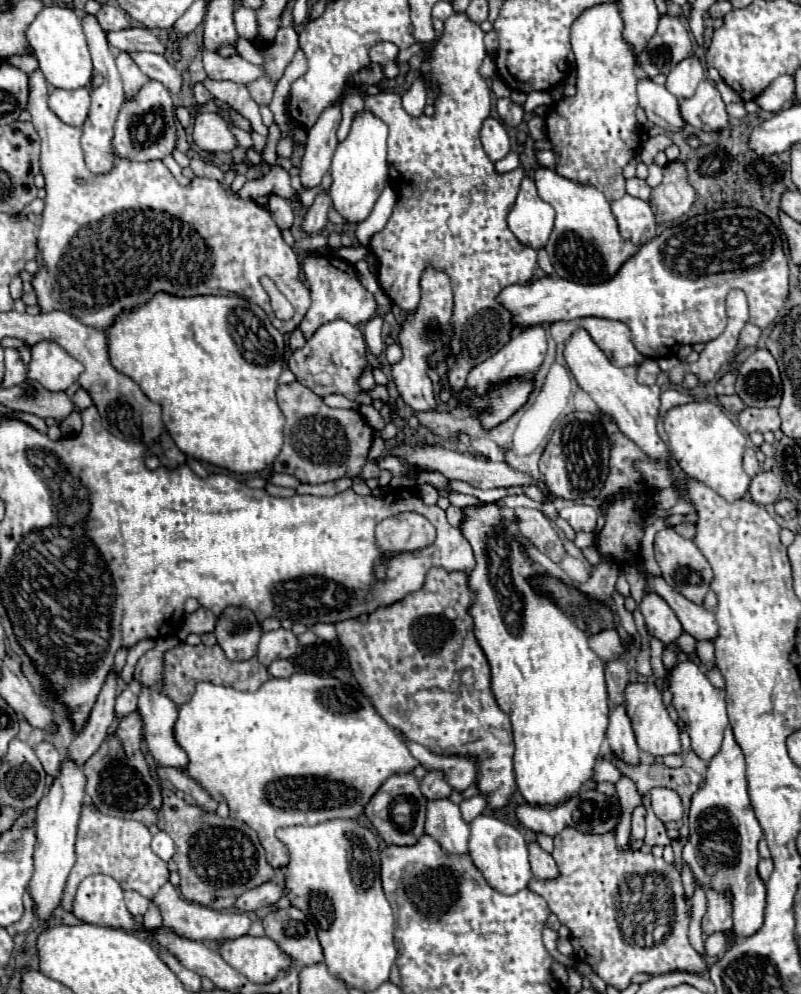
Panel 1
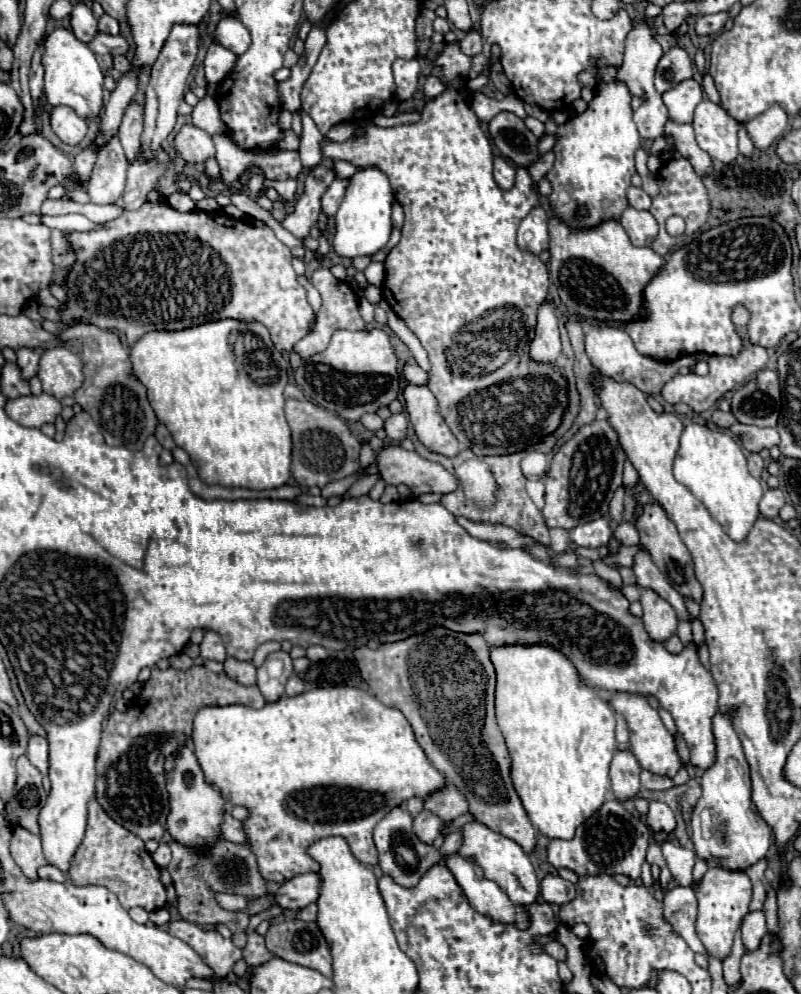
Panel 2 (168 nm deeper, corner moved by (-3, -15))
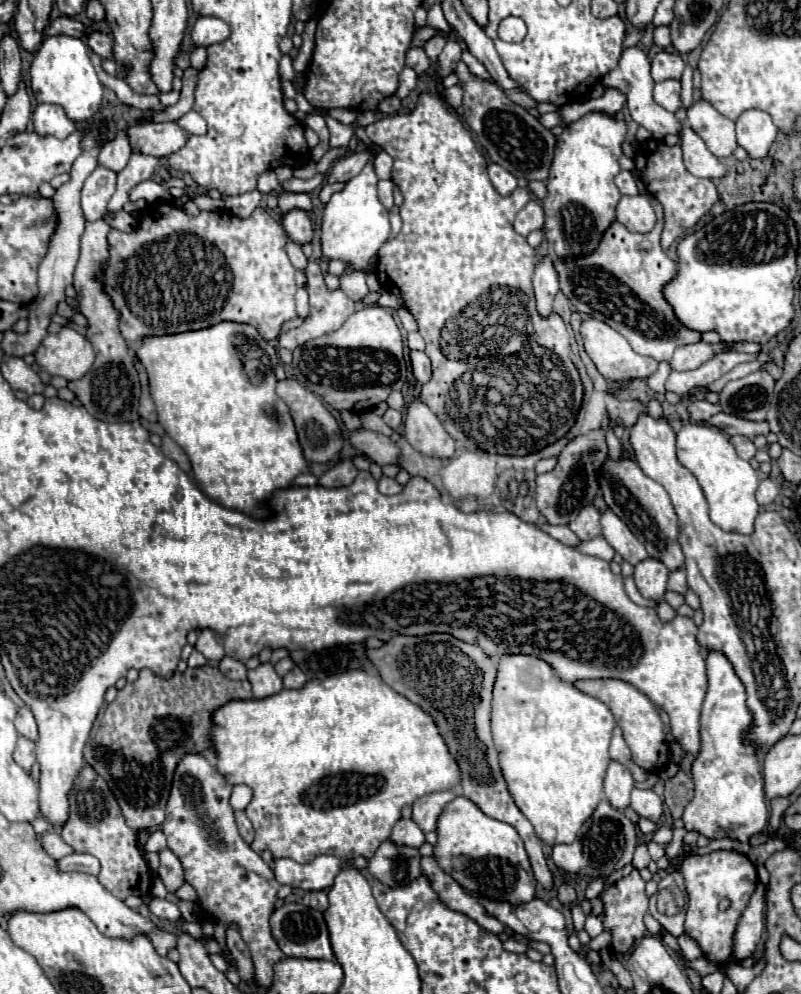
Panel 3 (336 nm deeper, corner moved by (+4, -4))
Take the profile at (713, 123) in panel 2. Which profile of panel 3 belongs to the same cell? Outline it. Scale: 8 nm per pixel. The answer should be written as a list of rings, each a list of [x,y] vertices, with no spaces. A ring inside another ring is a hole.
[[[700,99],[688,107],[688,125],[708,145],[716,157],[730,157],[738,147],[734,135],[734,121],[720,115],[708,101]]]

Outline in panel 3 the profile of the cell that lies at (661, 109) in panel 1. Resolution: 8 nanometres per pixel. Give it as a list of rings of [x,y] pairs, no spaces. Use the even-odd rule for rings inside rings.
[[[682,125],[680,129],[680,145],[684,153],[684,165],[692,175],[716,179],[726,173],[722,161],[708,151],[706,143],[688,125]]]

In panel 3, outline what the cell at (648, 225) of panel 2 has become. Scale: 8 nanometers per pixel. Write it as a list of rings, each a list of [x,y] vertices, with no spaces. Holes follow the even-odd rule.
[[[644,195],[622,197],[616,207],[616,219],[628,231],[636,231],[636,233],[648,233],[656,223],[656,215]]]

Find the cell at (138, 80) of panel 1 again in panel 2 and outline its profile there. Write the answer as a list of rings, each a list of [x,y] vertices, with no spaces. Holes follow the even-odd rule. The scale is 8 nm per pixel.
[[[129,104],[121,128],[119,128],[119,140],[123,144],[123,152],[127,156],[127,162],[133,164],[139,152],[139,136],[143,132],[143,108],[139,104]]]

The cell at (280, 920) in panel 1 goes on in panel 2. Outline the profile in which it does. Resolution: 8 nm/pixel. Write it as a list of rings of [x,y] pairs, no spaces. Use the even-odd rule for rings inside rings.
[[[303,920],[277,922],[265,934],[265,942],[275,956],[293,964],[319,970],[323,976],[331,976],[329,946],[317,922]]]

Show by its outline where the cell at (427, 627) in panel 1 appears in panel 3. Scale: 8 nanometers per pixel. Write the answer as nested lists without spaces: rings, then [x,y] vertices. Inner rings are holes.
[[[448,633],[392,637],[392,641],[386,641],[382,647],[368,649],[366,657],[378,669],[378,675],[388,687],[402,697],[408,697],[414,705],[420,705],[420,709],[436,721],[452,759],[460,765],[460,793],[468,797],[484,815],[504,821],[518,831],[526,845],[536,881],[544,889],[550,889],[552,873],[544,861],[542,841],[536,837],[534,827],[516,807],[508,791],[490,733],[490,701],[496,679],[496,657],[488,657],[478,645],[460,641]]]

